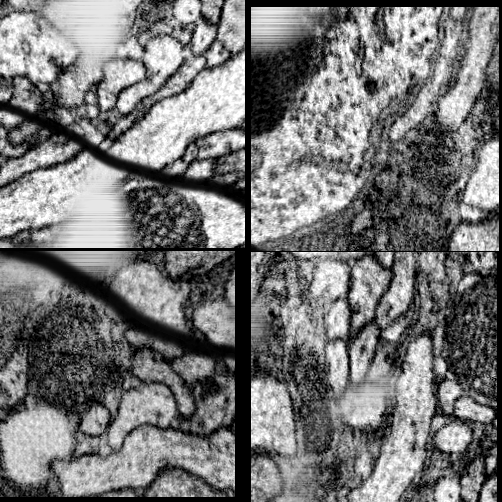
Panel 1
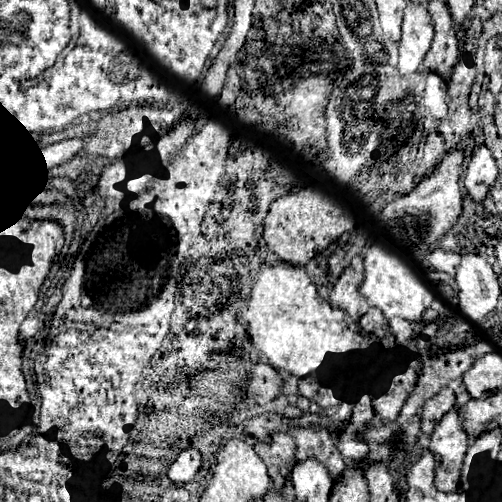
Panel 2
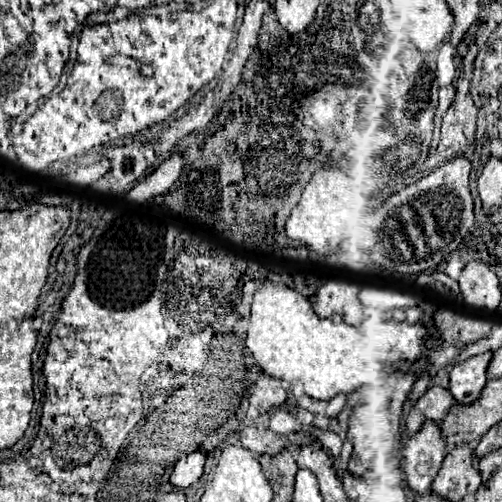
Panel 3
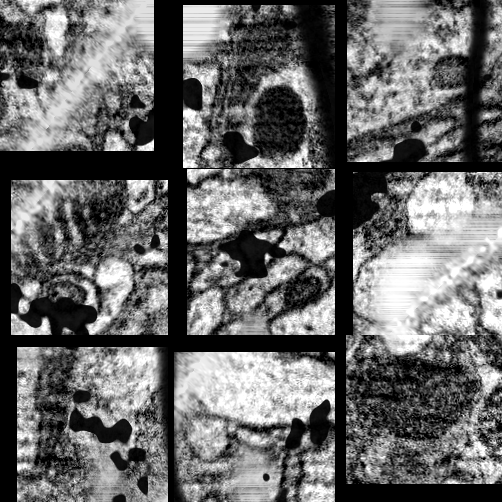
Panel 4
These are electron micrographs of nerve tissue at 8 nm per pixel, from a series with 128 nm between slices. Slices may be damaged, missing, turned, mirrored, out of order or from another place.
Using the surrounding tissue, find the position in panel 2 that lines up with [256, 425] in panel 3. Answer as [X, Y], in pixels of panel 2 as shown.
[261, 423]

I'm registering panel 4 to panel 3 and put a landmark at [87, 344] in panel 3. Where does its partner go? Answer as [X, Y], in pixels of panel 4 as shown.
[84, 379]

